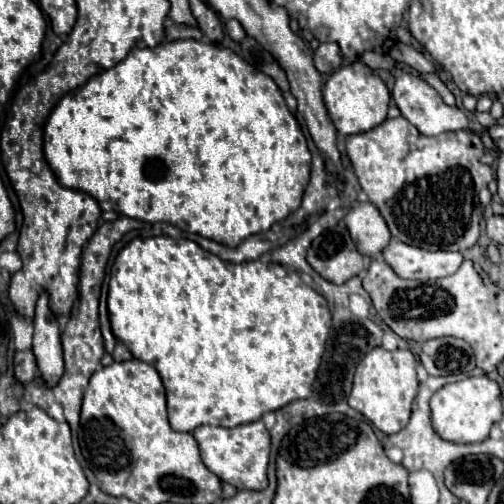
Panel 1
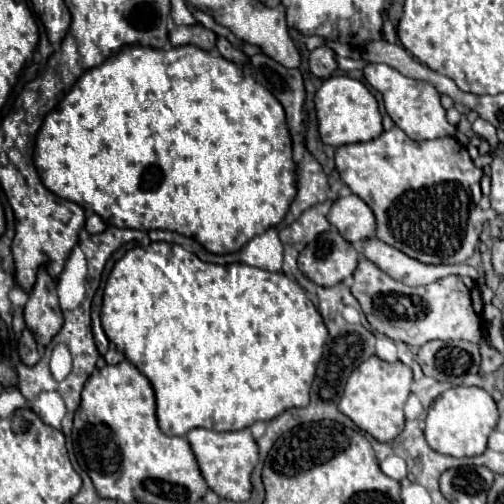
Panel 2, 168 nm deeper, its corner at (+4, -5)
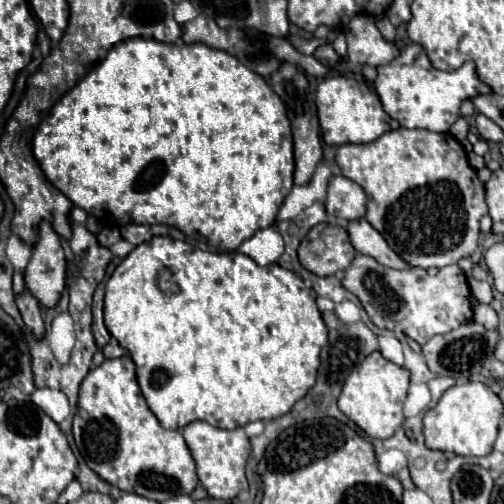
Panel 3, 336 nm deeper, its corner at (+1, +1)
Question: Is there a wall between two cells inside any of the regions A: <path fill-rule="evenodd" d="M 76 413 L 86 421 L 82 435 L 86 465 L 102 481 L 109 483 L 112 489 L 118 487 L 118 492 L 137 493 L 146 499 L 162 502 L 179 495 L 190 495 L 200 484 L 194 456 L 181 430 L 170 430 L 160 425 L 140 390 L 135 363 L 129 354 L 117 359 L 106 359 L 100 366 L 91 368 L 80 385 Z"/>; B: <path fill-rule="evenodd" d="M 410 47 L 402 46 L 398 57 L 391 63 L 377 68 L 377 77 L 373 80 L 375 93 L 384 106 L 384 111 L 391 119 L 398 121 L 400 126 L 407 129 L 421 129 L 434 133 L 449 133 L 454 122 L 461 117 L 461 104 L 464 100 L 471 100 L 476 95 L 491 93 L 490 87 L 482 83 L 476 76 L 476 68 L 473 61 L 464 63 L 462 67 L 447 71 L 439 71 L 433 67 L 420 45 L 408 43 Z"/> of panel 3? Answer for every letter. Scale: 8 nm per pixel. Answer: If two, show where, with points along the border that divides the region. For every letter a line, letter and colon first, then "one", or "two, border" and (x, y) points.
A: one
B: one

